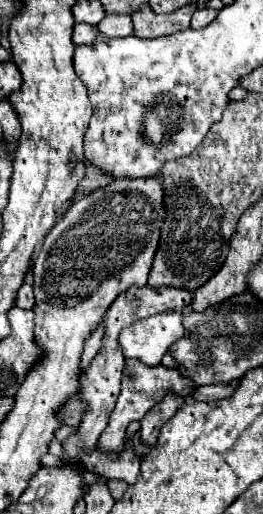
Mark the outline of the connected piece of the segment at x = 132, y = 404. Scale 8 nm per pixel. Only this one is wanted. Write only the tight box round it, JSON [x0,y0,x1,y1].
[97,361,197,455]

